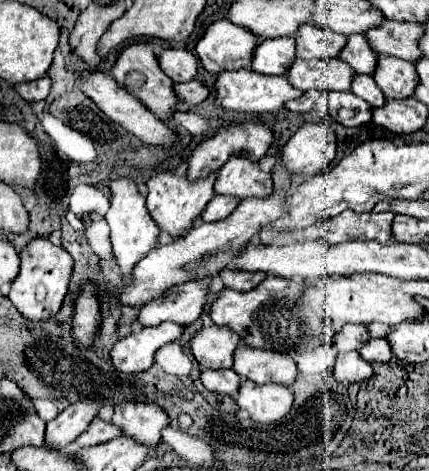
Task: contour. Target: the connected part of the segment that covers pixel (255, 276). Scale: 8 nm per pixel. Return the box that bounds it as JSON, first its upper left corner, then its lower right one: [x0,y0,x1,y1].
[220,268,266,290]

